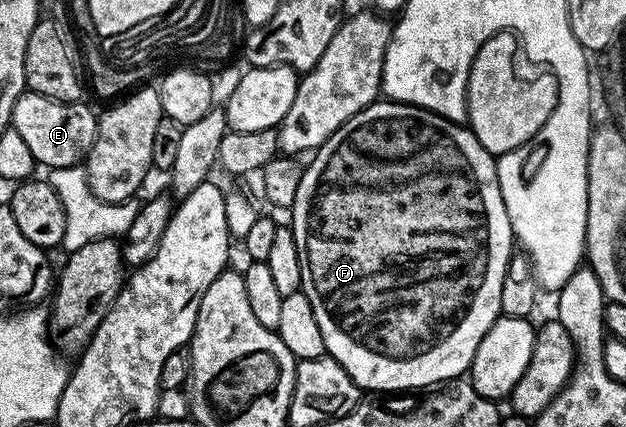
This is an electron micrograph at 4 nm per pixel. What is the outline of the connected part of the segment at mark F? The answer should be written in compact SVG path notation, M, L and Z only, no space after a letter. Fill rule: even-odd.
M377 99L342 123L342 127L338 127L338 131L334 131L334 135L311 154L312 162L304 165L304 178L290 210L290 228L298 247L298 263L302 267L300 288L306 299L310 299L310 307L314 307L314 319L318 319L327 356L333 357L361 390L396 393L403 385L408 389L427 390L463 378L471 370L478 343L482 343L486 331L490 331L497 317L501 316L502 283L506 279L508 263L514 256L514 238L510 215L500 200L496 157L482 147L468 127L454 122L419 109L417 105ZM372 185L388 185L388 193Z

